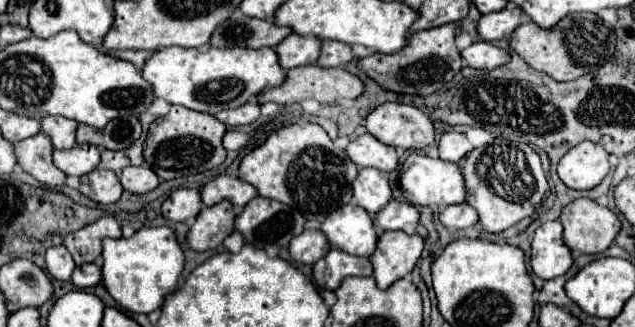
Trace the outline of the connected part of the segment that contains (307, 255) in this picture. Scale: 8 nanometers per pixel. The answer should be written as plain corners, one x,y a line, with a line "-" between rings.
306,229
298,237
294,237
294,241
290,241
290,257
296,263
312,265
328,251
330,251
330,245
326,237
322,237
322,233
316,229

